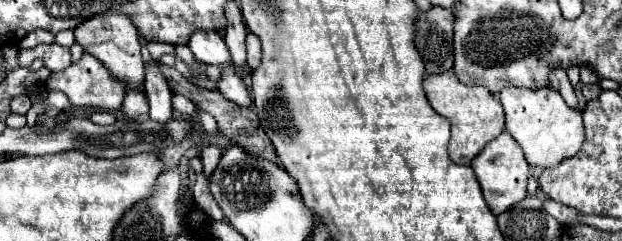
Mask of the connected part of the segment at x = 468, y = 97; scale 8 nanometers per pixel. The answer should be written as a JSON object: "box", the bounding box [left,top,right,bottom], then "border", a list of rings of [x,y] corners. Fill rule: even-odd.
{"box":[424,73,504,165],"border":[[[440,73],[440,75],[428,75],[424,79],[424,91],[432,105],[432,109],[446,117],[452,125],[452,135],[448,143],[448,155],[458,165],[470,165],[474,155],[490,143],[494,137],[498,137],[504,131],[504,111],[500,101],[486,89],[486,87],[470,87],[462,85],[454,73]]]}

